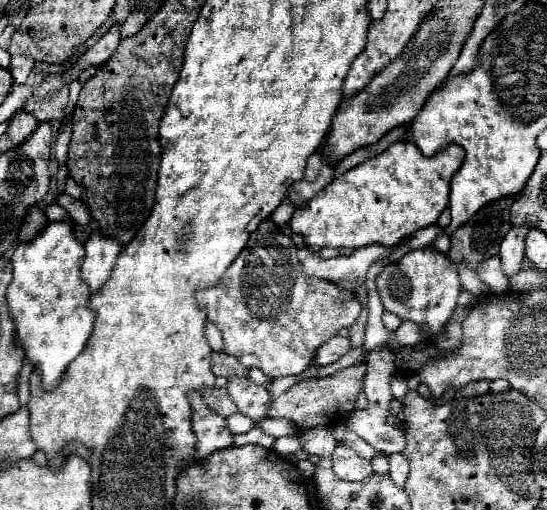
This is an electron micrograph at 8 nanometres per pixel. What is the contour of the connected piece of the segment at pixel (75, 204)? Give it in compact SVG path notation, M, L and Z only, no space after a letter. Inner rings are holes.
M62 193L62 195L56 197L56 203L62 205L62 207L72 215L72 219L74 219L78 225L82 225L82 227L84 227L84 225L90 225L90 221L92 221L90 211L88 211L88 207L86 207L80 199L74 199L74 197Z

